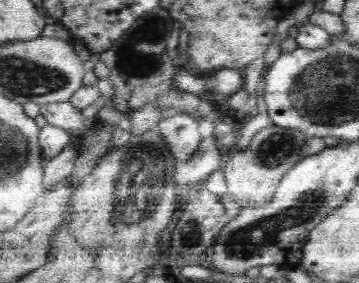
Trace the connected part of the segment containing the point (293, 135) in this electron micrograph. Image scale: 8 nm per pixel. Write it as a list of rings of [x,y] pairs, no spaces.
[[[272,124],[258,131],[246,150],[240,152],[235,149],[226,156],[223,170],[229,194],[235,197],[240,206],[267,201],[275,193],[285,173],[301,159],[300,151],[308,138],[305,132],[297,128]]]

